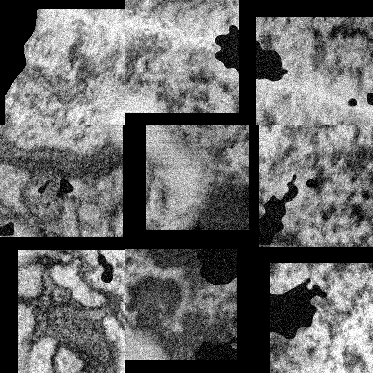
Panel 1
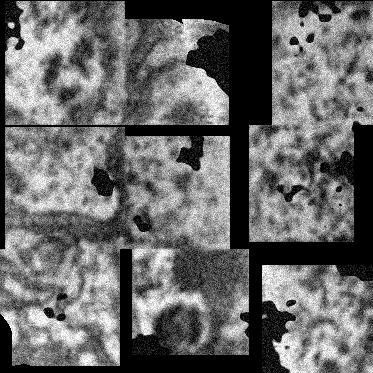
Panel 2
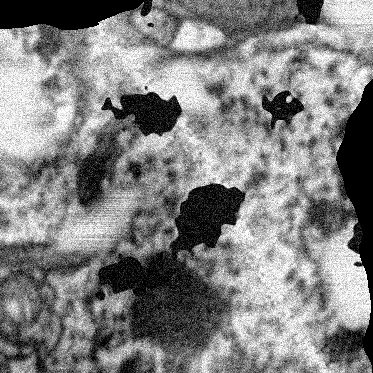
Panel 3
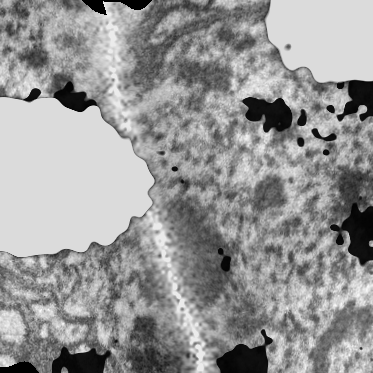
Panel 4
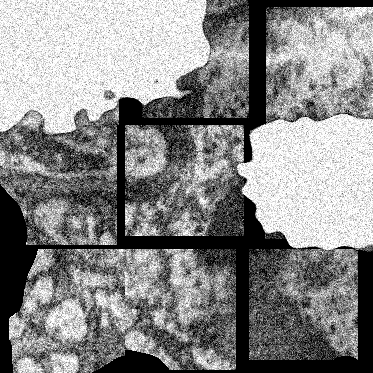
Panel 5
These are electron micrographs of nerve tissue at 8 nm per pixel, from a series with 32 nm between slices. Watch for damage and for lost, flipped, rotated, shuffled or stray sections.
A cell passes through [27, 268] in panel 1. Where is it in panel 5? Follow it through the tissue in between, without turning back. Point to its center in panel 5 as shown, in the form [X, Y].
[67, 321]

